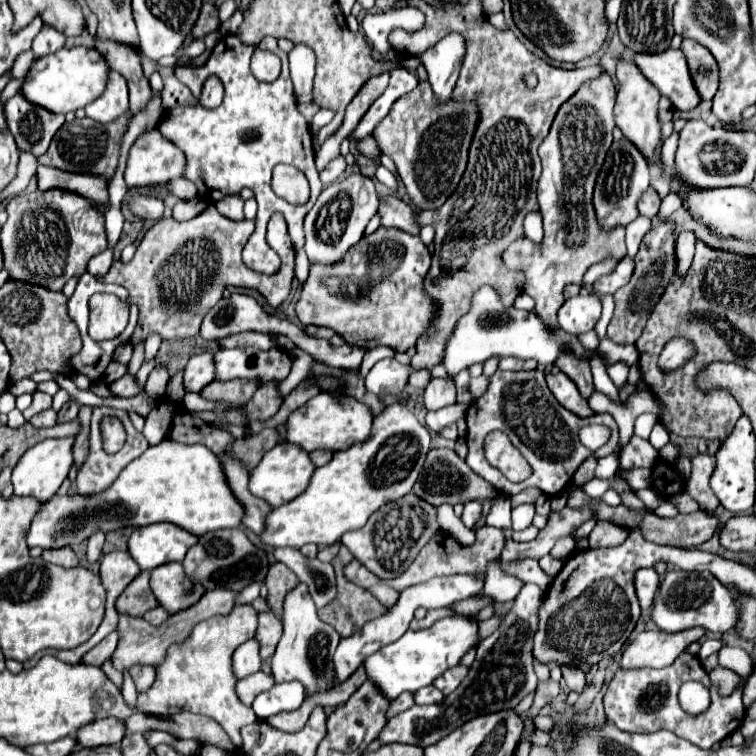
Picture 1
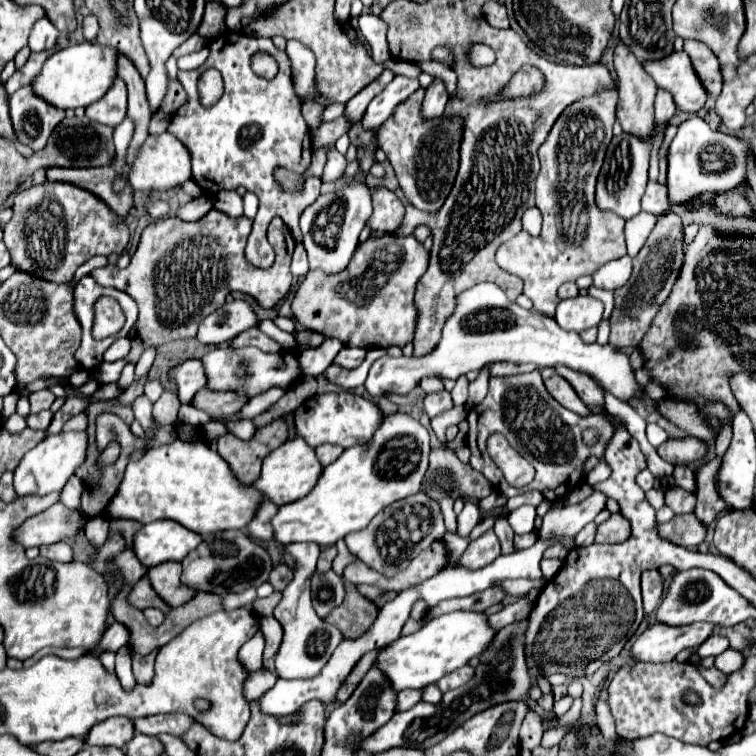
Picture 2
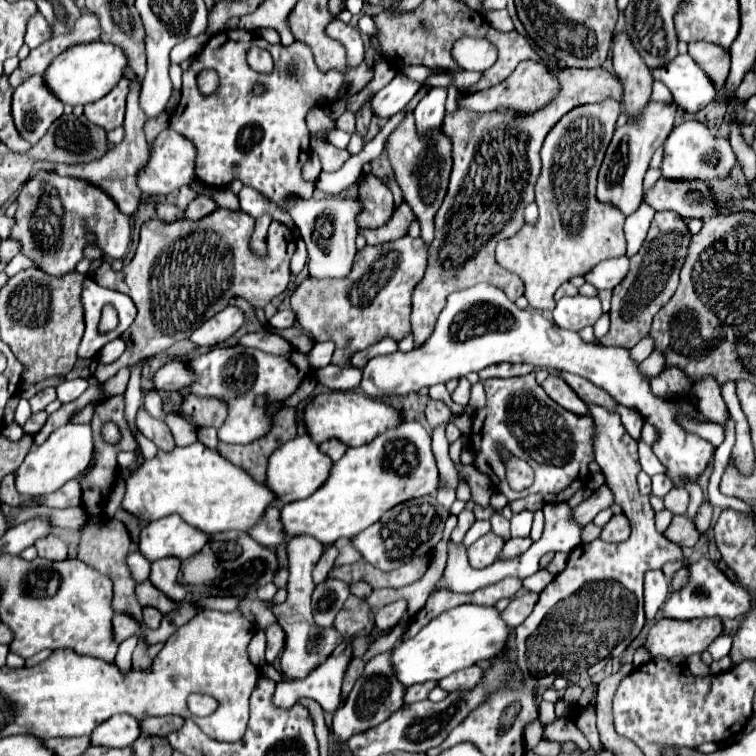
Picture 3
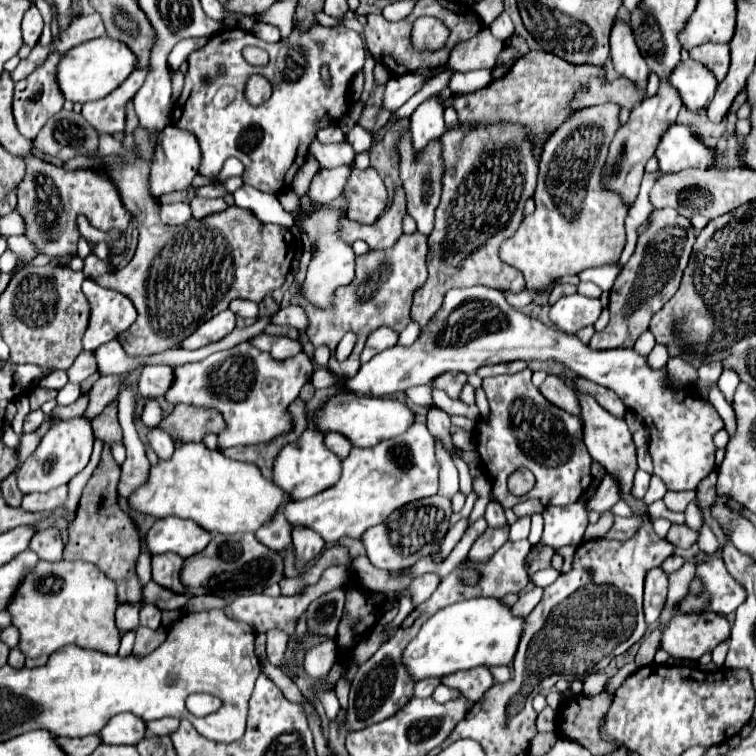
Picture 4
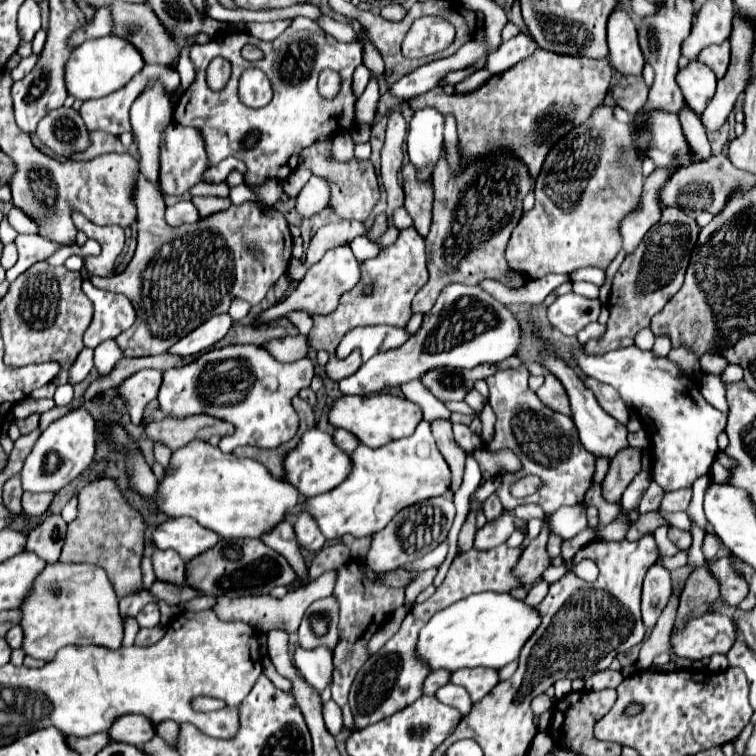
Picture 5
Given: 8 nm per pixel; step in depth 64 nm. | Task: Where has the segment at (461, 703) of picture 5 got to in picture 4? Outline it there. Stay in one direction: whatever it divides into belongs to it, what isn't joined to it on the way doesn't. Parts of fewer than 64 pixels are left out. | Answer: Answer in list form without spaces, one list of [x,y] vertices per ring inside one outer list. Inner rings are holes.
[[[438,686],[436,690],[434,690],[434,694],[432,694],[432,698],[436,700],[436,702],[446,702],[446,700],[452,700],[452,698],[456,698],[456,696],[460,696],[456,690],[452,690],[452,688],[448,688],[448,686]]]

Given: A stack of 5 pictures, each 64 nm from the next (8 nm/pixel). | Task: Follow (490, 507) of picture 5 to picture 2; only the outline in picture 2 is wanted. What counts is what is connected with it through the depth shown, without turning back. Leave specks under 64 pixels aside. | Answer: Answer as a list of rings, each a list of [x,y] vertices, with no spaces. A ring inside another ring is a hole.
[[[500,518],[500,520],[496,522],[494,532],[496,532],[496,536],[500,538],[500,544],[504,546],[504,548],[502,548],[504,554],[512,554],[512,552],[516,552],[514,542],[512,542],[512,528],[508,523],[507,518]]]

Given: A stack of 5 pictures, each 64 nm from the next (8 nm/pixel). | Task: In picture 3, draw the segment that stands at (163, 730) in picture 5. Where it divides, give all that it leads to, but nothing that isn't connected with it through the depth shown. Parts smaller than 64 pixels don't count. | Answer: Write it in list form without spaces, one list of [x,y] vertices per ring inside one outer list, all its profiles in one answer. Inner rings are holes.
[[[152,716],[140,720],[140,730],[150,736],[168,736],[182,724],[182,716]]]

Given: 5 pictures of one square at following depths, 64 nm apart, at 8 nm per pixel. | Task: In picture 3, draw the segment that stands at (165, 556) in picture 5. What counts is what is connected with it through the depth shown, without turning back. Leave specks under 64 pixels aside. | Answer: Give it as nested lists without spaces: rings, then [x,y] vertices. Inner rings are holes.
[[[172,556],[156,560],[156,564],[150,566],[150,582],[172,602],[182,602],[188,596],[186,588],[178,584],[178,572],[180,572],[180,560]]]

